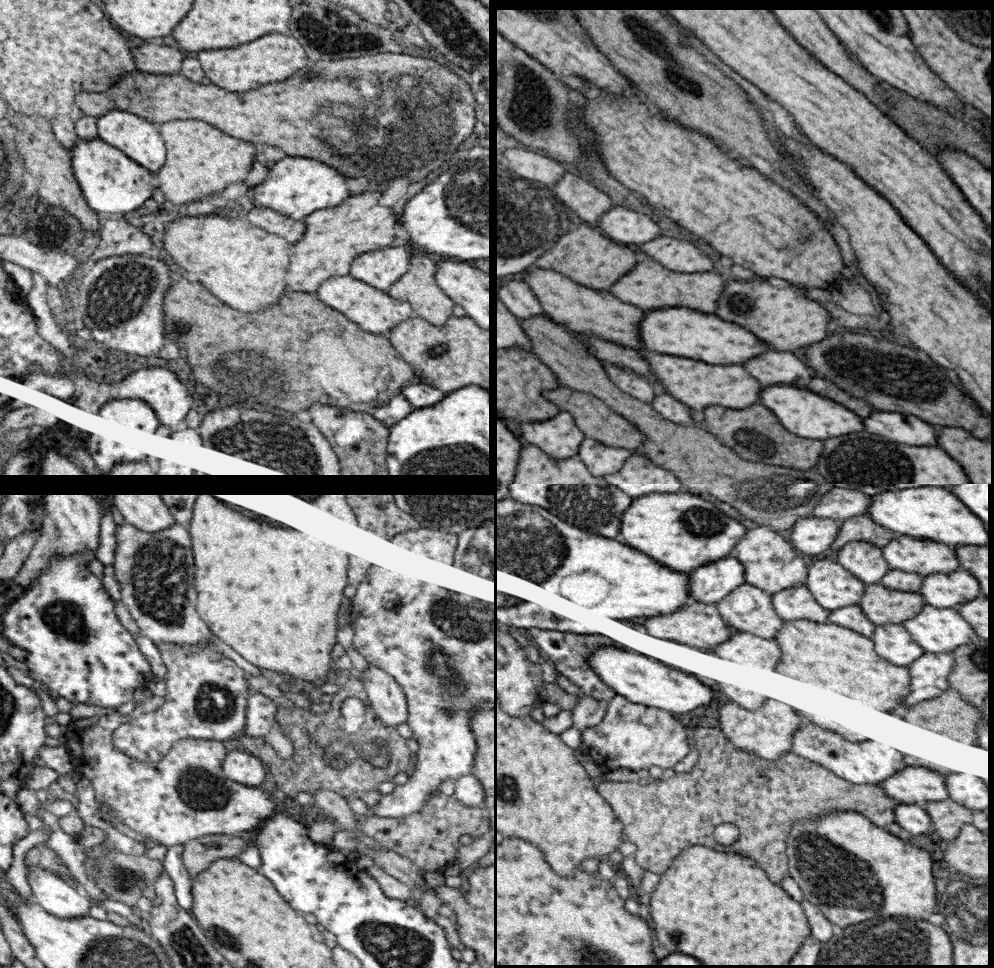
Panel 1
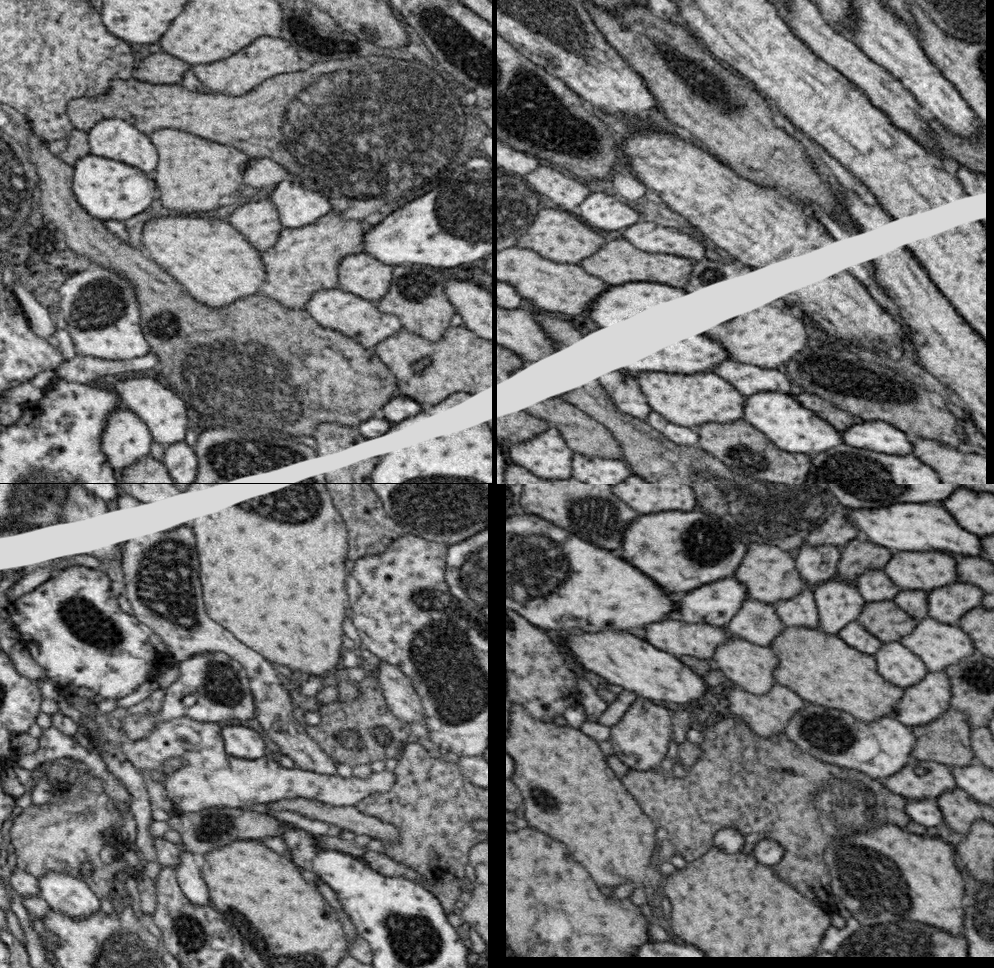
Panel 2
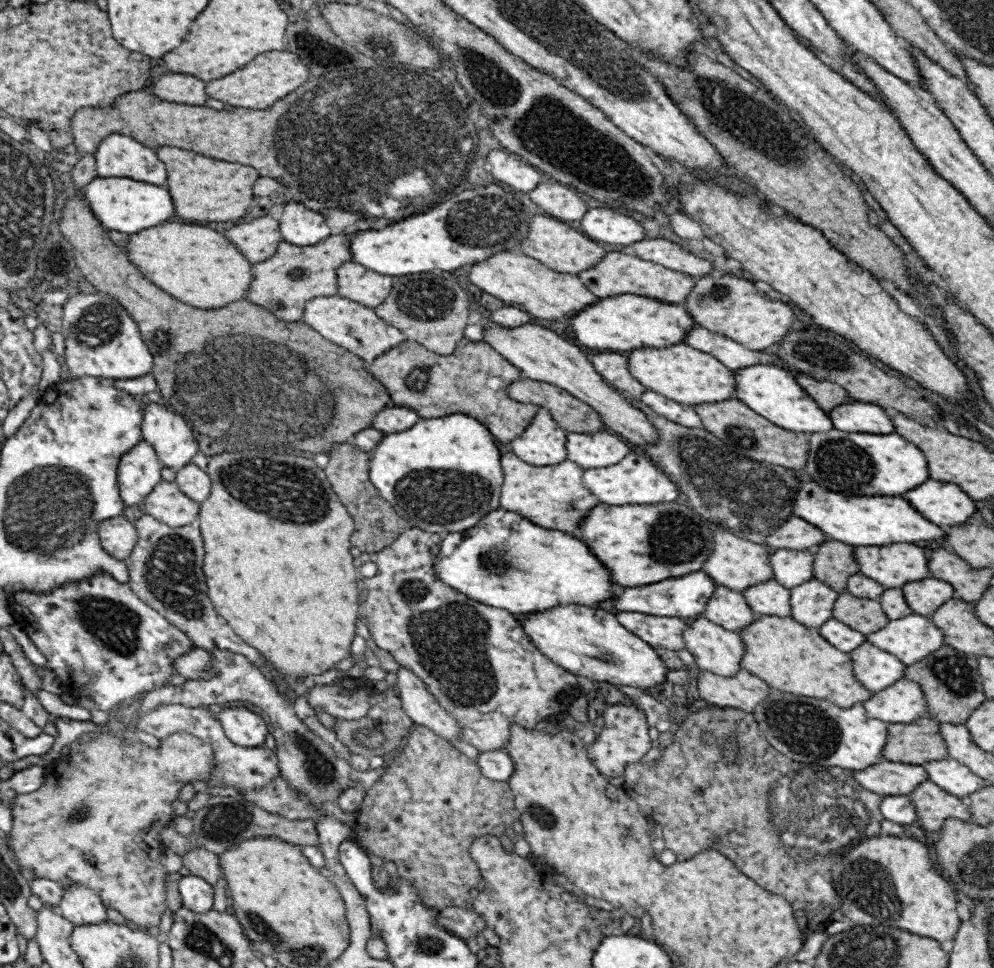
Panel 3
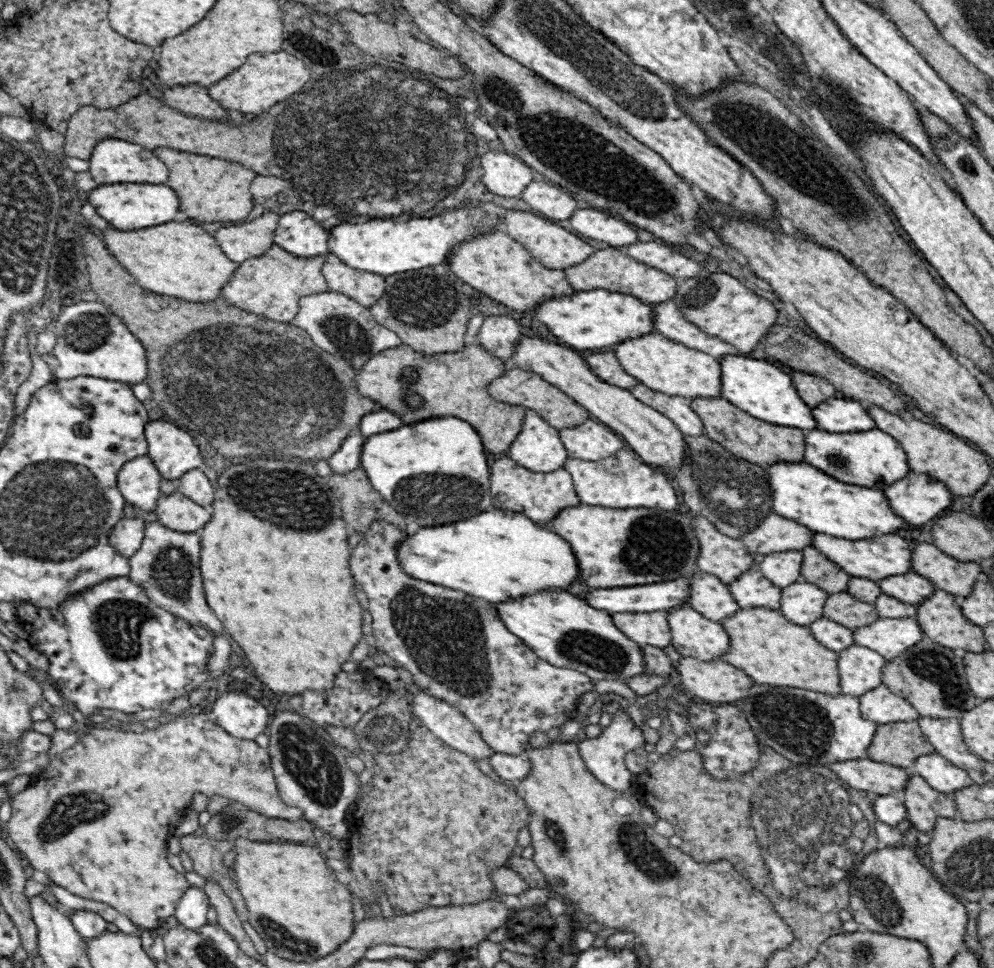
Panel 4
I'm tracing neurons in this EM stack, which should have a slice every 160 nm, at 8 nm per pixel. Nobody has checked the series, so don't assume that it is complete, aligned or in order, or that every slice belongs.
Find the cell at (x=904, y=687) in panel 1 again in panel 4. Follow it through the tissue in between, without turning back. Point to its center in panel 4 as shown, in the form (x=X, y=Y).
(x=763, y=644)

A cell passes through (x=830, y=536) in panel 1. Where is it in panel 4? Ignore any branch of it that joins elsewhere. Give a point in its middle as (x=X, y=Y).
(x=783, y=569)

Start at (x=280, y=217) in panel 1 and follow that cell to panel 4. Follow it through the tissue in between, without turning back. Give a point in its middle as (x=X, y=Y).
(x=245, y=242)

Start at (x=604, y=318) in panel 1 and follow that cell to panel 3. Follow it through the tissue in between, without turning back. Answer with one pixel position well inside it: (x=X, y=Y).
(x=519, y=281)

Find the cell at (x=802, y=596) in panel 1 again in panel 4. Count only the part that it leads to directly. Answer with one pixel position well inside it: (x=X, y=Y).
(x=752, y=590)

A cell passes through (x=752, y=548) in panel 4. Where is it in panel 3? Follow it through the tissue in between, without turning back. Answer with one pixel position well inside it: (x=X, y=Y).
(x=796, y=534)

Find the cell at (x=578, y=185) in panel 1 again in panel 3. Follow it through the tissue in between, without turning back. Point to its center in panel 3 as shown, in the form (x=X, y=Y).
(x=560, y=201)

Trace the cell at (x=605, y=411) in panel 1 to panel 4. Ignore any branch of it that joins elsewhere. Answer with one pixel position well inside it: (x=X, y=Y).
(x=526, y=389)

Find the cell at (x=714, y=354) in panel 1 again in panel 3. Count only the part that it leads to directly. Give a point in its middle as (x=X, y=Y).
(x=627, y=322)

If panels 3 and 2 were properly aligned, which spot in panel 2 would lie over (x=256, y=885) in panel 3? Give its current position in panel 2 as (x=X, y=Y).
(x=249, y=889)

